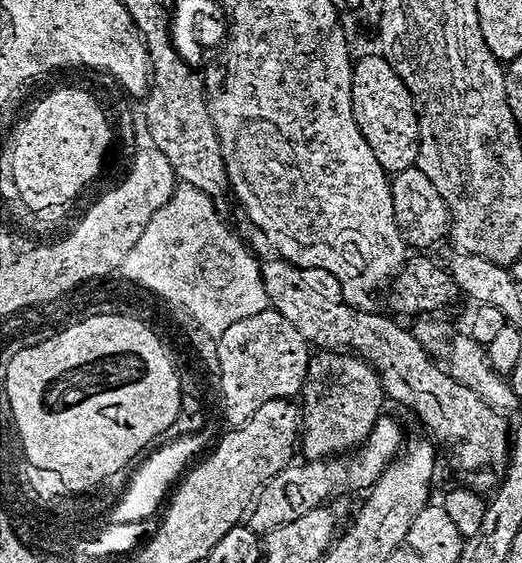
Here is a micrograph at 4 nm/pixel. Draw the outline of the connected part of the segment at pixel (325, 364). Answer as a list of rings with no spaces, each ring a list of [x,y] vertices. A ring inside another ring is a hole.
[[[351,352],[312,353],[301,398],[307,401],[301,406],[301,454],[307,460],[343,456],[362,447],[384,413],[379,373]]]

